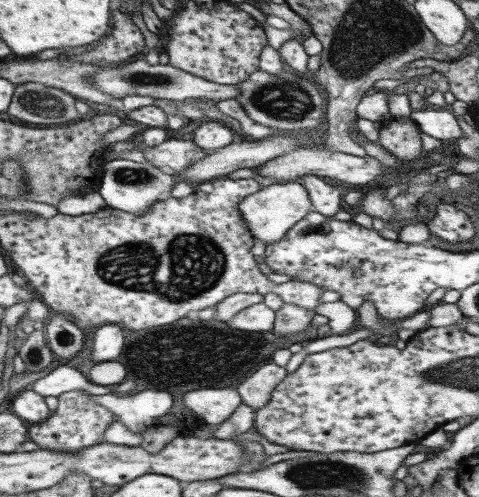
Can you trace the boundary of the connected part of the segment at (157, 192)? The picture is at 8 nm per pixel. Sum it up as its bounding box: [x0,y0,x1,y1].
[97,159,176,214]

